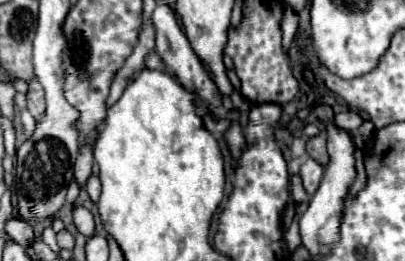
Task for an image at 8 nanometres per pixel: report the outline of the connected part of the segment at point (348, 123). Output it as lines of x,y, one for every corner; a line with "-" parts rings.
346,111
346,113
336,113
332,123
340,129
346,129
346,131
356,131
360,125
362,125
362,117
356,113
356,111

